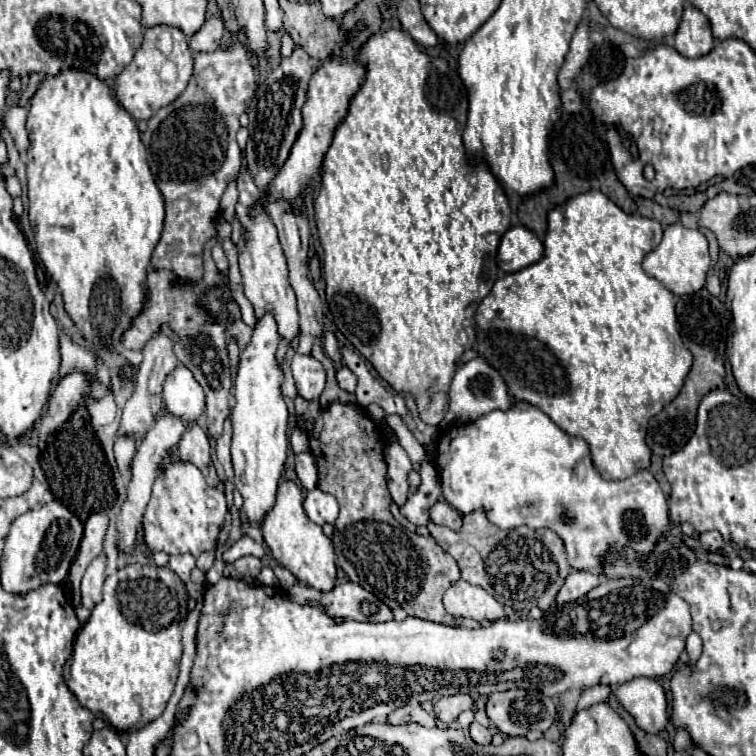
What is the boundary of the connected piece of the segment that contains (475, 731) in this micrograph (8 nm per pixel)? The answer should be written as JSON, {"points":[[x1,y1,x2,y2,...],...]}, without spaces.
{"points":[[476,721,470,725,470,737,472,737,476,743,480,743,480,745,488,745,490,739,492,739,490,731,488,731,484,725,476,723]]}

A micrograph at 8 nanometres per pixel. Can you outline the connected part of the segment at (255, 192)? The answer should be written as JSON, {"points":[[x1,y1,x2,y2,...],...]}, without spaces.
{"points":[[242,167,240,175,238,175,238,193,240,193,240,197,238,197,238,203,236,203,236,215,238,215,238,219,244,227,244,235,246,235,246,241,242,243,240,253,238,253,244,295,252,303,256,317,262,317,262,313,266,313,266,309,270,309,270,313,274,313,274,319,276,319,276,325,278,325,278,335,282,339,286,339,288,343,292,343,292,339,300,333,298,311,296,311,296,295,294,295,294,291,288,283,286,257,282,253,282,245,278,241,276,227,274,227,272,219,268,217,268,213,258,215,256,219,248,217,250,207,260,199,262,191,254,185,246,167]]}

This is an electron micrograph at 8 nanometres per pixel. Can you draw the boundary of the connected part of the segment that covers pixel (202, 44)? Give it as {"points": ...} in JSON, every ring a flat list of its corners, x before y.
{"points":[[212,15,210,19,206,19,206,23,200,27,200,31,196,35,192,35,192,39,188,41,192,51,214,51,220,47,220,39,226,31,224,19]]}

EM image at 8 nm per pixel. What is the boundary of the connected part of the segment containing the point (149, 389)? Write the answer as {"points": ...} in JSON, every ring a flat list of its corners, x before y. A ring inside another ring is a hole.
{"points":[[160,325,160,329,154,333,154,337,146,343,146,347,142,349,144,353,144,361,138,367,136,373,136,389,132,393,132,397,128,399,124,413,122,413,122,425,120,425,120,435,130,433,136,439,140,439,140,435,144,435,146,431,152,429,154,419,162,407,162,383,166,379,168,373,174,371,174,367,178,365,176,353,174,353,174,333,168,325]]}

